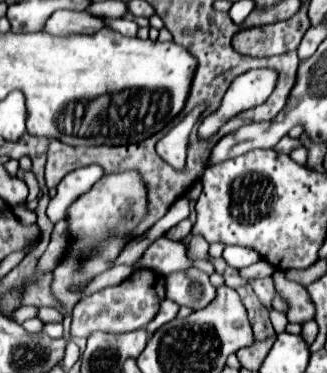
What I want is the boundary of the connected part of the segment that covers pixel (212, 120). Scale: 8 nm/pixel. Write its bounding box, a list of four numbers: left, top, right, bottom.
[197,68,277,140]

